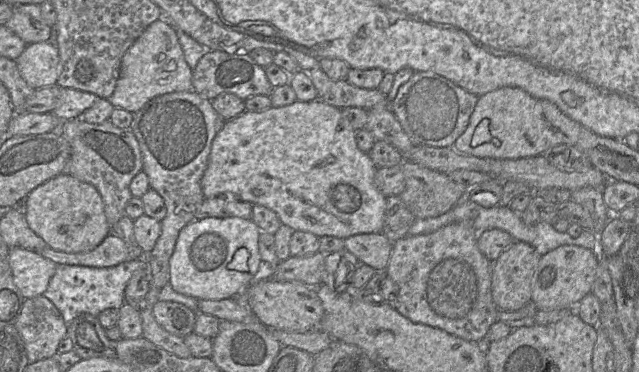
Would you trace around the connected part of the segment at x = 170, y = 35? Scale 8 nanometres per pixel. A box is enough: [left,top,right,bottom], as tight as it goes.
[108,20,193,113]

